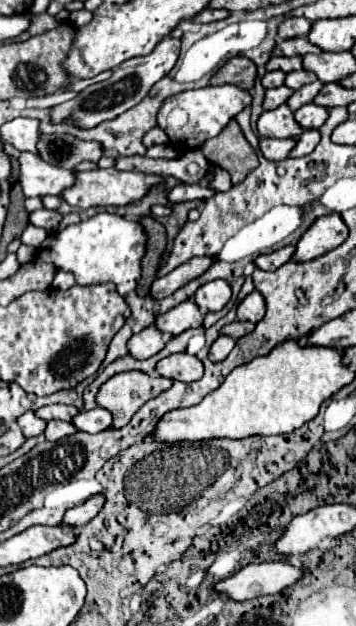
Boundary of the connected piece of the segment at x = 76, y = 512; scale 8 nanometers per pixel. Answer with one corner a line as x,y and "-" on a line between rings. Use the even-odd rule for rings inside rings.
91,496
87,502
71,508
65,512
65,518
63,518
63,524
69,524
69,526
85,526
91,518
95,518
99,514
99,510
103,508
105,500
103,496

